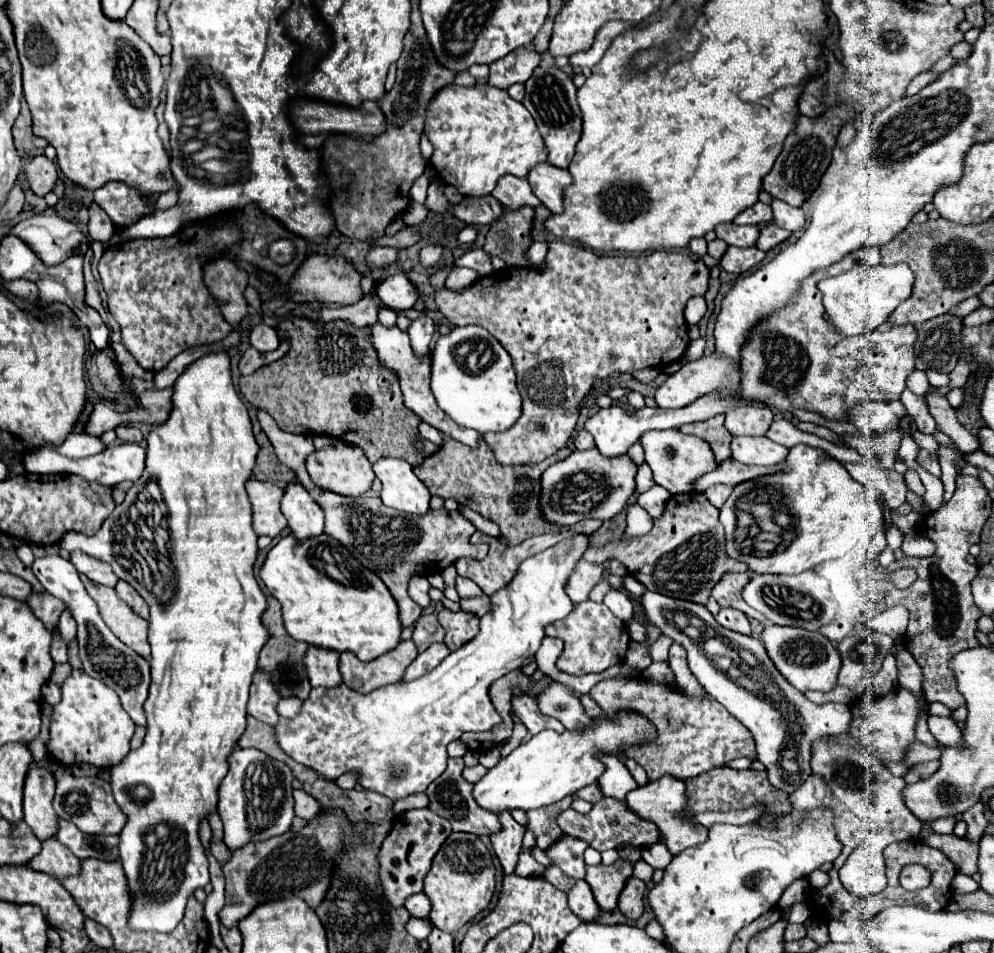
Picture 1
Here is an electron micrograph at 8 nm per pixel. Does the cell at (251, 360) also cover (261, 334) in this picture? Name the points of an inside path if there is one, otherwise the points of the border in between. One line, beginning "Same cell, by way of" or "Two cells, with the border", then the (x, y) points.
Two cells, with the border (251, 346), (254, 347), (254, 349), (257, 349), (261, 352), (272, 352), (275, 351), (281, 345), (281, 342)

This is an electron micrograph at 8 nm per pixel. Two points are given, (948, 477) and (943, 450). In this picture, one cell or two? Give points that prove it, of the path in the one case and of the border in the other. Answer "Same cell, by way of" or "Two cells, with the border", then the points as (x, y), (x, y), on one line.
Same cell, by way of (945, 464)

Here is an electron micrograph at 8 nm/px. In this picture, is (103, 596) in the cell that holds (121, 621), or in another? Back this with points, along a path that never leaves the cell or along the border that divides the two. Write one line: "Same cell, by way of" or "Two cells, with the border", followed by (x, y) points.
Same cell, by way of (110, 611)

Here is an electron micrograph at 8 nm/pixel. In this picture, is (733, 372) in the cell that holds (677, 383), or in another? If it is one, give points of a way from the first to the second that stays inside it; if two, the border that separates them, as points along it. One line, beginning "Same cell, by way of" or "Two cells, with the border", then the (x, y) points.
Same cell, by way of (680, 386)

